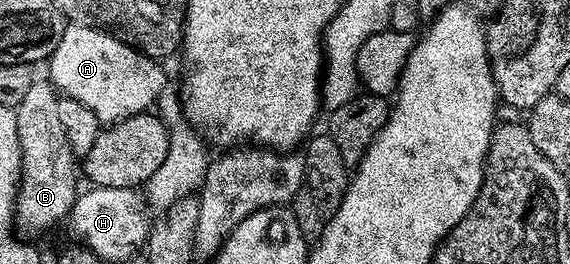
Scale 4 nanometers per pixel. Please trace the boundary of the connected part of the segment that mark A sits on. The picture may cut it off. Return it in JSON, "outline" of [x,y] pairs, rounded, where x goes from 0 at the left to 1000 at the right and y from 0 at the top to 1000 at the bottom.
{"outline":[[[126,83],[112,98],[107,155],[88,216],[86,299],[98,348],[133,375],[140,398],[165,420],[175,470],[193,473],[228,436],[263,424],[277,394],[279,356],[296,330],[286,246],[214,163],[207,133],[193,117]]]}

